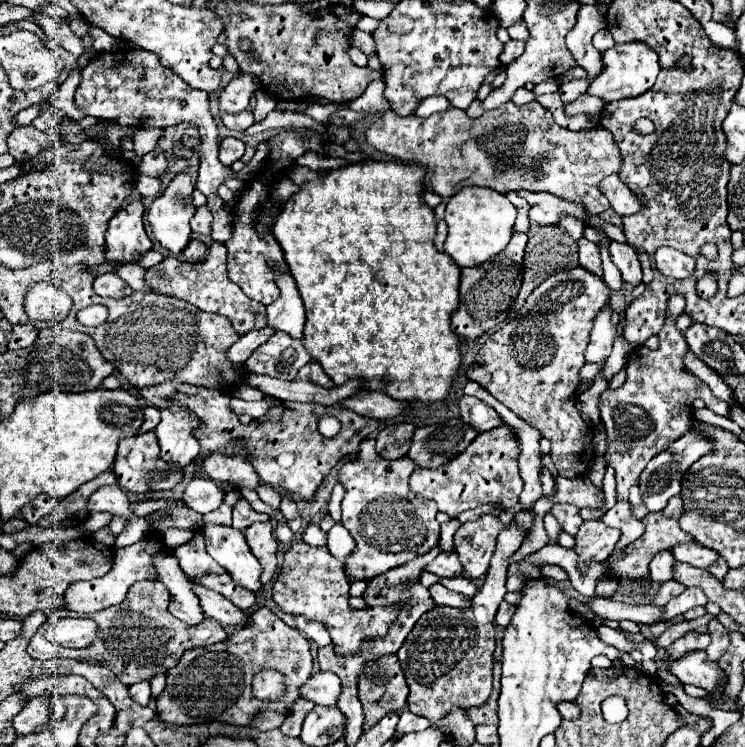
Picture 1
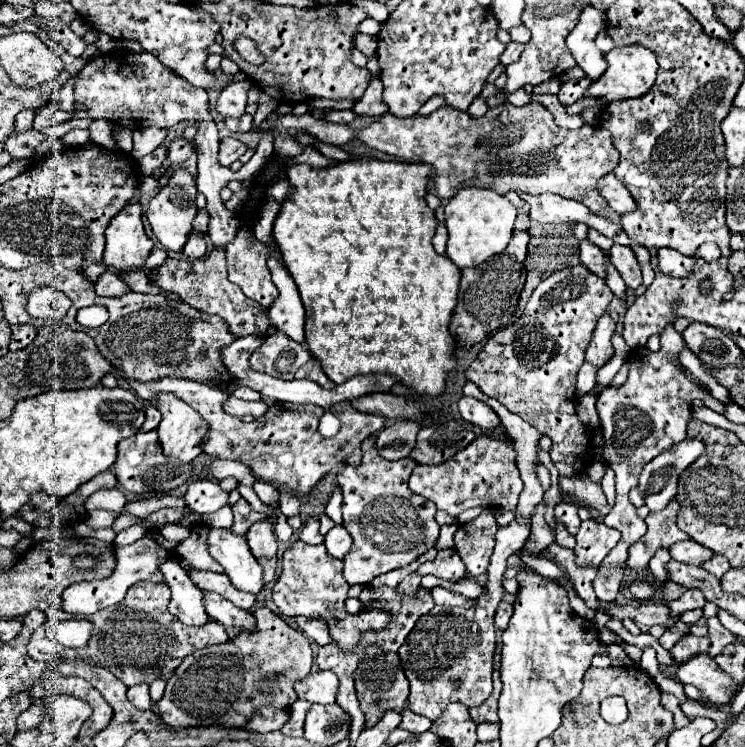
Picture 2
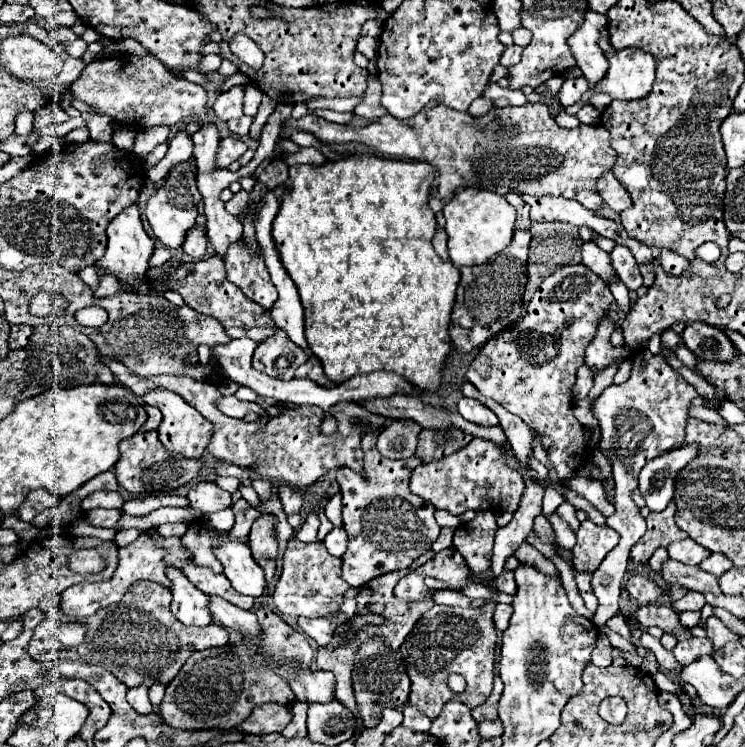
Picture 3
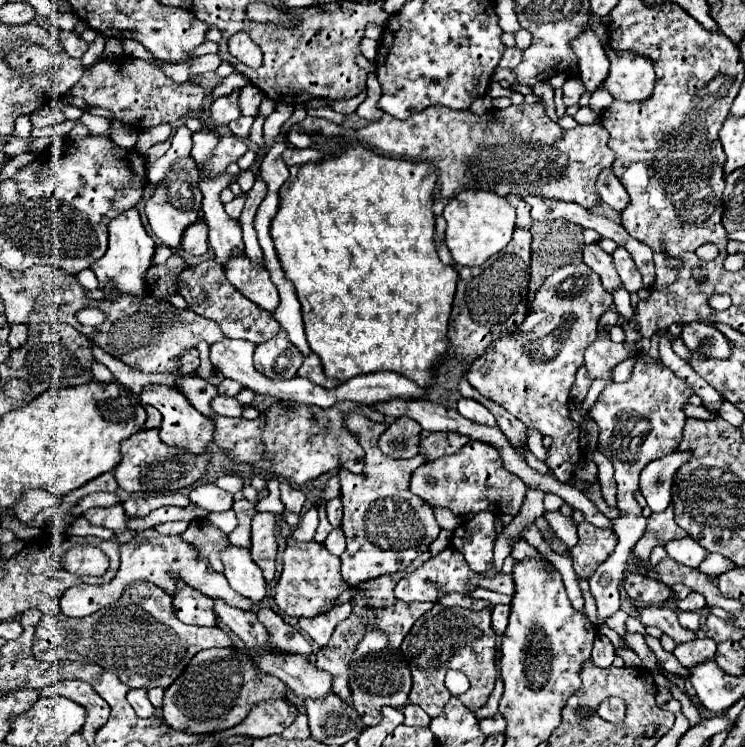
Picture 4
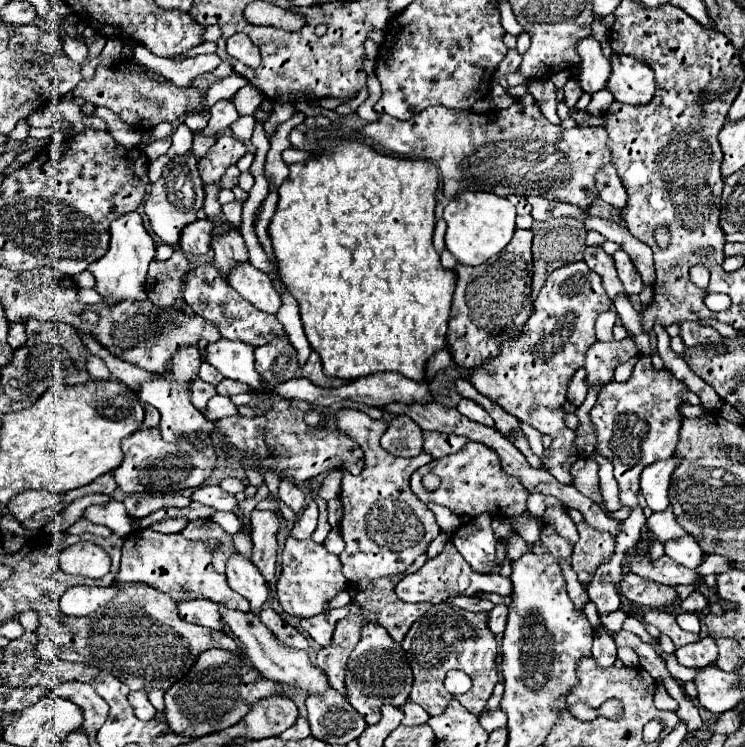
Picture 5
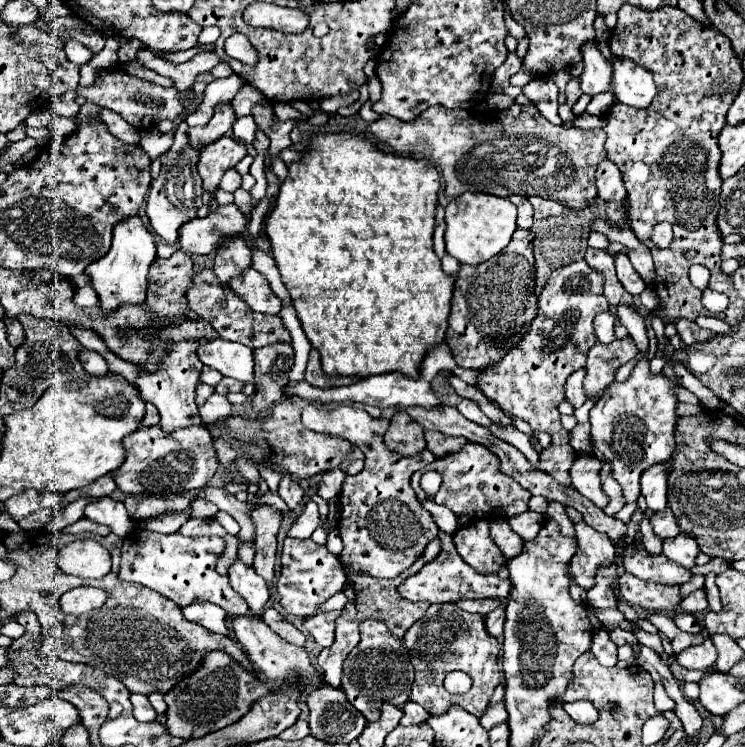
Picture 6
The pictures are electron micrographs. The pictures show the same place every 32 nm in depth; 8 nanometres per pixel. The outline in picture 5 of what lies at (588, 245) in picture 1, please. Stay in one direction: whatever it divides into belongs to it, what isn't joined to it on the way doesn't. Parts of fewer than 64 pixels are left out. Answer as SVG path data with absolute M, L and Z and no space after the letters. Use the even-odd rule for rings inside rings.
M588 246L586 252L584 252L584 262L602 276L602 284L604 284L604 290L608 294L608 298L614 302L616 296L624 294L624 286L620 284L618 280L618 274L616 274L616 268L614 268L614 260L612 256L608 256L602 248L592 248Z

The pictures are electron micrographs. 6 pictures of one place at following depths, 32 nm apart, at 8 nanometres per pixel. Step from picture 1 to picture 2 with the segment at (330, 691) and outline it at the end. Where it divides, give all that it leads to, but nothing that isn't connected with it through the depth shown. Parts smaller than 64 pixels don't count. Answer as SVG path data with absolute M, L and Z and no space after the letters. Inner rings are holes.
M332 672L308 674L304 680L294 684L294 690L300 700L318 702L318 704L336 702L336 688L338 688L338 678Z

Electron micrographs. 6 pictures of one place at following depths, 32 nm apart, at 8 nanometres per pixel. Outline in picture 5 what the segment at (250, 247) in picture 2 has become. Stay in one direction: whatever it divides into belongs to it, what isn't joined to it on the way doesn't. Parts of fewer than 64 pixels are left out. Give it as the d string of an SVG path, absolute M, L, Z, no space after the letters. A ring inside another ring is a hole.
M238 264L232 274L228 276L230 286L244 298L248 300L256 310L276 314L282 300L278 292L274 290L270 278L262 274L260 270L252 268L250 264Z

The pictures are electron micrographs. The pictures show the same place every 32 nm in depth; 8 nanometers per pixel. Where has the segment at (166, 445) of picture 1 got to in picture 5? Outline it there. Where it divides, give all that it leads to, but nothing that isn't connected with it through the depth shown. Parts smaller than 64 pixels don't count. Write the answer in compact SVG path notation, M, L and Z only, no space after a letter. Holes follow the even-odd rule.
M196 344L180 346L180 348L176 350L176 354L170 358L168 364L170 364L170 366L168 366L166 372L156 374L152 380L144 380L144 382L140 384L140 392L138 392L138 396L140 396L140 400L142 400L144 404L152 404L152 406L160 412L162 420L160 420L158 426L160 426L160 430L162 430L164 440L180 440L180 438L176 436L176 434L180 434L180 432L204 430L204 432L212 434L216 426L214 426L212 422L208 422L208 420L200 414L200 410L196 410L196 406L194 406L192 400L190 400L190 384L198 378L198 370L200 370L200 364L202 364L198 346L196 346Z

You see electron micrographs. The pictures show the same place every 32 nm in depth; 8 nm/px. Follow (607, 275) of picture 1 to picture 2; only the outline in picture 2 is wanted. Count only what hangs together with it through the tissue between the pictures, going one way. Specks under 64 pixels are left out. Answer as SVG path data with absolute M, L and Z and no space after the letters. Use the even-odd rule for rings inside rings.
M612 264L608 266L608 280L606 280L606 284L614 292L614 296L618 296L620 290L626 290L624 280L620 280L620 274L616 274L616 268L612 268Z

